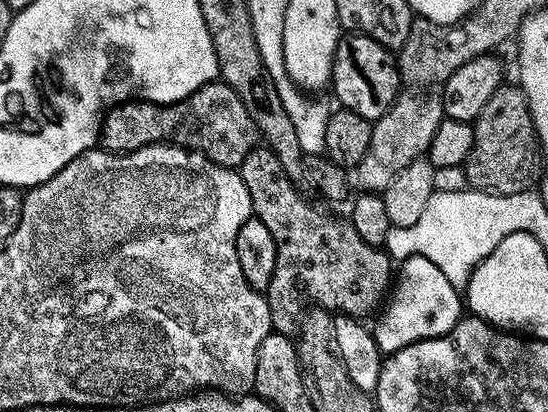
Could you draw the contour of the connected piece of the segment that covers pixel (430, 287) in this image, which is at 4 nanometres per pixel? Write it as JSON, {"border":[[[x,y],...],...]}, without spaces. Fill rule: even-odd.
{"border":[[[425,256],[402,259],[397,266],[393,289],[378,315],[379,323],[373,326],[375,343],[386,356],[414,342],[448,334],[459,323],[459,306],[461,310],[460,291],[455,290],[449,280],[445,280],[445,272],[441,272],[433,260]]]}

